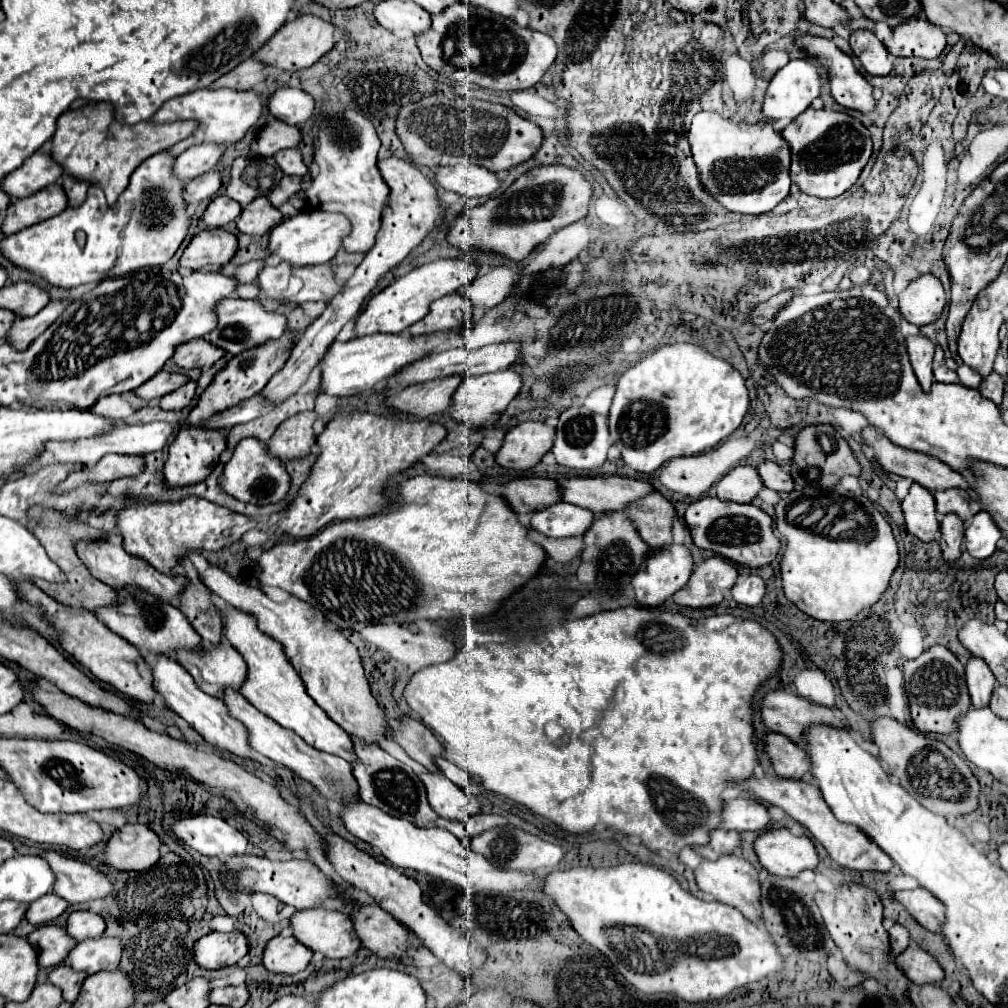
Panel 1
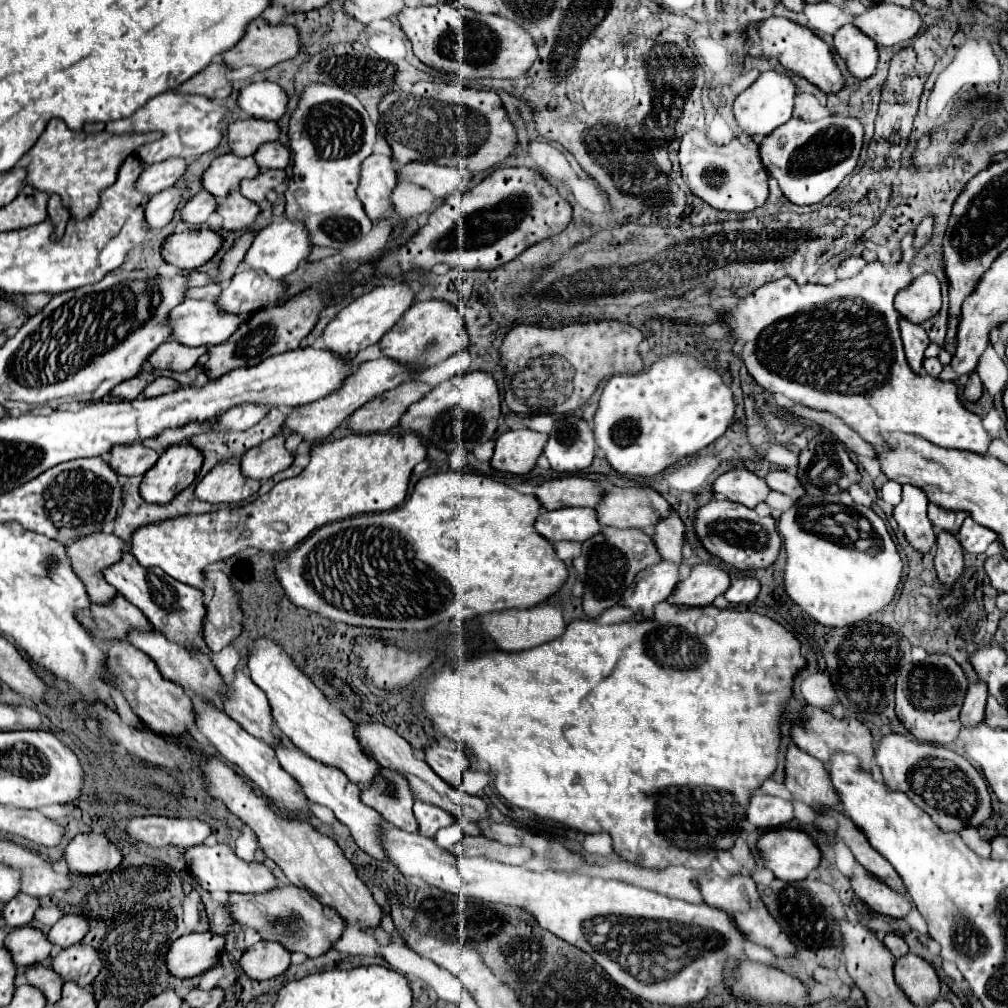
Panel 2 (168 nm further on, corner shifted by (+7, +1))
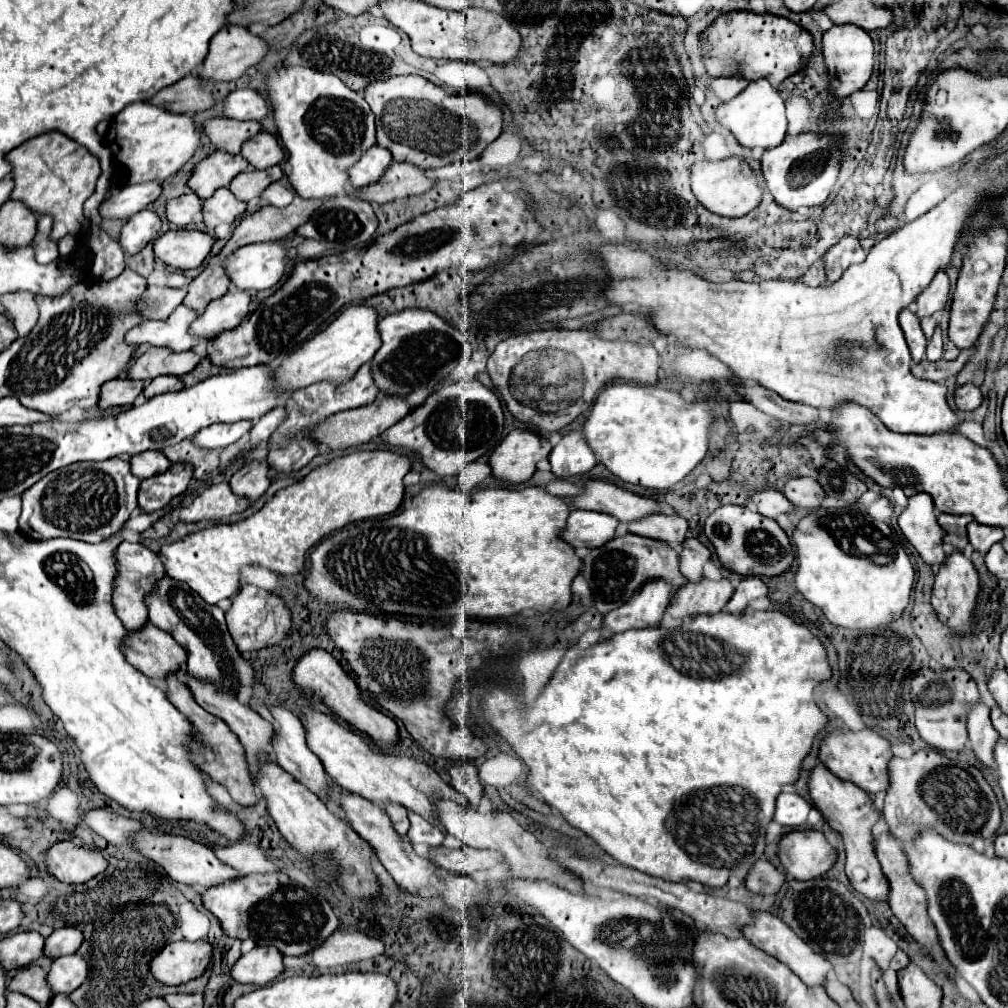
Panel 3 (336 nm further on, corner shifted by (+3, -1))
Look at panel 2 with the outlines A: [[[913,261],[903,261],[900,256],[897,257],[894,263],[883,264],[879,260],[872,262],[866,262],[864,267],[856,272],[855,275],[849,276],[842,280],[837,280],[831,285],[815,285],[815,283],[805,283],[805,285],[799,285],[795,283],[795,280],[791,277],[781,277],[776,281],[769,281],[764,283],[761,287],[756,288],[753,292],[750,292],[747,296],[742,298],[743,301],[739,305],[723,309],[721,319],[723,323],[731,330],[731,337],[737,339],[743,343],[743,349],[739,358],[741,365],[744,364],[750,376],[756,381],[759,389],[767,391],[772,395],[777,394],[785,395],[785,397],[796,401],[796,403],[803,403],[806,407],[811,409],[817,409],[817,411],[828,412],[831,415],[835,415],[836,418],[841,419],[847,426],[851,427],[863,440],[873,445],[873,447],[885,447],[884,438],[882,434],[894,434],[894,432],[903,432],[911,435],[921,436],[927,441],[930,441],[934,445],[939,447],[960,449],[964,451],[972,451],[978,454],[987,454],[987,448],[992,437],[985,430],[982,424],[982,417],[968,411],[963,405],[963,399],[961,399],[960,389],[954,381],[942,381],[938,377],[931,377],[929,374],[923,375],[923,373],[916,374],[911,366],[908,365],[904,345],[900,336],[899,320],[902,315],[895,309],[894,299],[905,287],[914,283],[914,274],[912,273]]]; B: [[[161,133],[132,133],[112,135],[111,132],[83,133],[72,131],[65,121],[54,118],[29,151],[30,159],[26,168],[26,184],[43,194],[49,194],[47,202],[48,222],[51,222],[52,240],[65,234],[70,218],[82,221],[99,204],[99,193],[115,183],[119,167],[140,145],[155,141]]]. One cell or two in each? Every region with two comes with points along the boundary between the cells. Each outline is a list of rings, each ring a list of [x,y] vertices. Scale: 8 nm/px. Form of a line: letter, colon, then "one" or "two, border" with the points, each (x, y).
A: one
B: two, border (49, 194), (55, 193), (58, 196), (63, 209), (70, 217)

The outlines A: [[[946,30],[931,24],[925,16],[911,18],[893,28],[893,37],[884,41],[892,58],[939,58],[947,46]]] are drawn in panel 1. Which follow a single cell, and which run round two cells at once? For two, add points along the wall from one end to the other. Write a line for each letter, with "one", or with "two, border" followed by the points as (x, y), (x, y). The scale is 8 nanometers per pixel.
A: one

